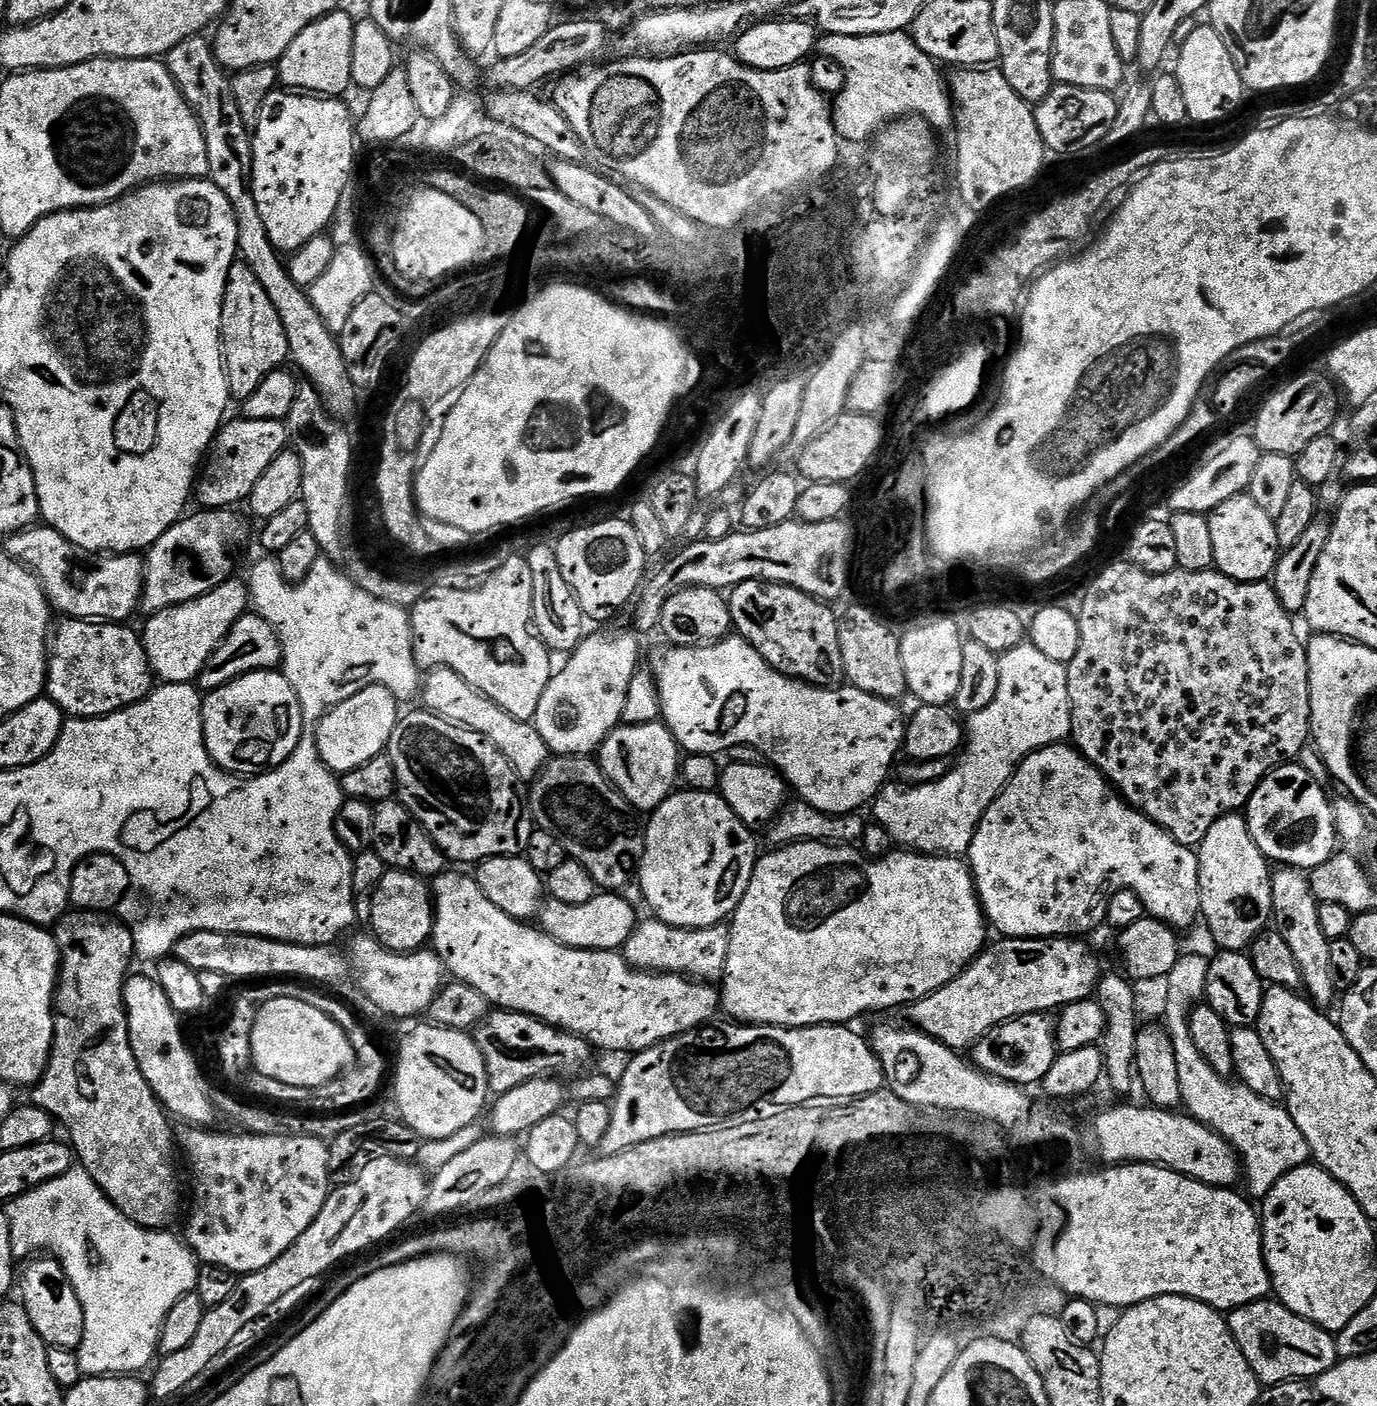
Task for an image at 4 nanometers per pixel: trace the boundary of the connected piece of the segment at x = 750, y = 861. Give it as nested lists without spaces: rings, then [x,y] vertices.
[[[681,790],[673,791],[671,796],[667,796],[667,798],[657,806],[656,811],[651,813],[646,820],[646,827],[644,829],[644,853],[640,859],[640,871],[638,873],[638,883],[644,895],[643,903],[652,907],[651,915],[655,917],[655,919],[666,922],[670,926],[678,926],[679,928],[705,928],[706,926],[722,924],[735,912],[746,894],[746,886],[750,886],[750,878],[754,874],[754,866],[758,859],[756,840],[752,837],[755,835],[753,829],[746,827],[742,822],[742,818],[738,818],[738,814],[734,814],[734,810],[730,810],[730,806],[724,801],[723,796],[716,792],[680,791]]]

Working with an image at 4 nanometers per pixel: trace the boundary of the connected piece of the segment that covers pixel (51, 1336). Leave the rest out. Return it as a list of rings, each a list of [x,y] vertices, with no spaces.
[[[32,1258],[24,1268],[24,1273],[18,1276],[19,1303],[23,1304],[26,1314],[30,1314],[30,1322],[34,1322],[34,1330],[43,1338],[49,1348],[79,1349],[84,1337],[84,1311],[82,1302],[78,1302],[78,1294],[74,1286],[66,1278],[62,1266],[55,1258]]]

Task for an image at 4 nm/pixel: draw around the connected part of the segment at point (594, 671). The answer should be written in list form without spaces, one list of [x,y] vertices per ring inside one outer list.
[[[628,628],[612,632],[596,632],[585,635],[578,647],[567,657],[564,669],[557,671],[551,682],[542,690],[542,698],[538,702],[538,710],[534,723],[538,734],[542,734],[542,742],[546,742],[549,753],[557,756],[586,756],[604,744],[604,739],[612,729],[623,721],[622,709],[626,706],[626,690],[630,690],[630,682],[638,671],[636,664],[640,660],[641,637]]]

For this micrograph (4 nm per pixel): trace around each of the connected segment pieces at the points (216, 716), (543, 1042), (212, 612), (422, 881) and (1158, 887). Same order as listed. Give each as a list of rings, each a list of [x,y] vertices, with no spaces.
[[[280,670],[251,672],[230,681],[229,684],[223,684],[221,688],[216,688],[203,697],[202,707],[204,744],[212,755],[212,761],[224,771],[241,778],[258,776],[262,772],[282,766],[282,762],[286,762],[286,758],[294,754],[294,746],[298,746],[301,736],[306,732],[298,694]]]
[[[489,1011],[474,1029],[474,1039],[486,1062],[489,1089],[496,1094],[514,1090],[514,1086],[522,1086],[522,1082],[530,1082],[539,1076],[560,1074],[556,1072],[579,1073],[587,1069],[584,1067],[594,1055],[592,1045],[580,1036],[521,1012]]]
[[[225,579],[214,590],[176,608],[155,612],[143,622],[142,639],[153,677],[166,684],[190,684],[199,677],[204,663],[230,634],[234,622],[249,611],[248,585],[243,579]]]
[[[385,871],[372,895],[371,935],[391,952],[418,952],[431,941],[434,914],[429,881],[415,872]]]
[[[1071,743],[1051,744],[1032,752],[1016,767],[1012,780],[994,798],[994,802],[980,819],[973,841],[966,853],[966,863],[972,869],[972,881],[976,883],[976,893],[991,927],[1000,931],[999,935],[1013,940],[1050,940],[1053,938],[1080,938],[1083,932],[1092,932],[1108,918],[1108,903],[1118,890],[1130,890],[1138,894],[1144,903],[1144,911],[1151,919],[1161,920],[1171,928],[1183,930],[1191,926],[1200,916],[1200,858],[1193,849],[1179,844],[1162,826],[1158,826],[1148,816],[1132,807],[1111,782],[1102,775]]]

